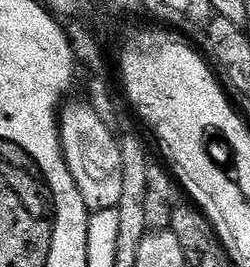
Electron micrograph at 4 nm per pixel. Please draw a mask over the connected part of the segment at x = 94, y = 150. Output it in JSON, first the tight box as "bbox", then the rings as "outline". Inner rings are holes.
{"bbox":[60,101,122,213],"outline":[[[76,101],[60,110],[60,142],[70,175],[92,213],[116,208],[122,199],[122,151],[109,122],[94,111],[91,104]]]}

